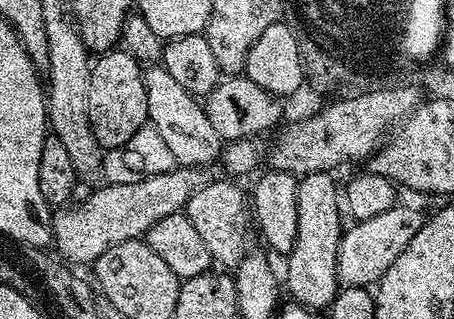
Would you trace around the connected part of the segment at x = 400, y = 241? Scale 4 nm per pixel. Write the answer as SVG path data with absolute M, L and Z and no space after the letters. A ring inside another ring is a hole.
M397 205L386 209L386 213L378 213L378 217L361 219L353 222L352 228L345 230L338 245L338 277L345 287L368 287L379 284L380 278L398 261L398 253L410 245L414 233L425 221L412 207Z

